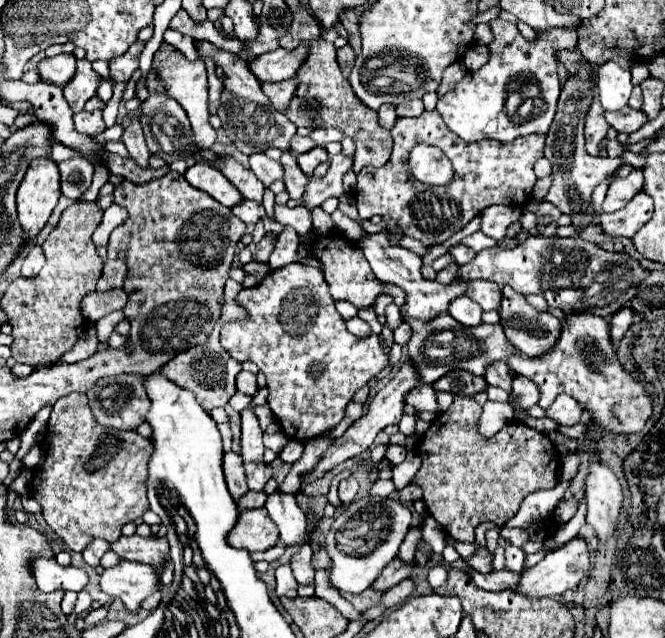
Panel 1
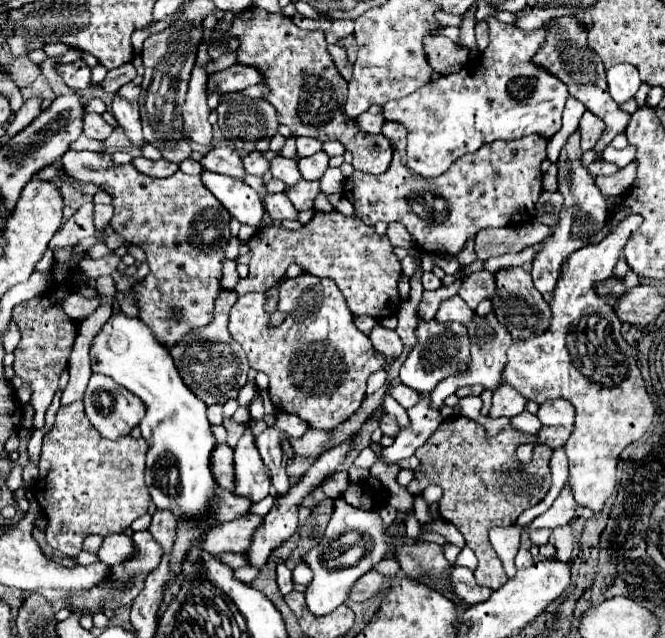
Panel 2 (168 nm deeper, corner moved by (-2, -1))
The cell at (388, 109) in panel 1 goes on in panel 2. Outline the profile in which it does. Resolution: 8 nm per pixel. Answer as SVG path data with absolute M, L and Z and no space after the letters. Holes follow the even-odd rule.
M371 106L371 110L359 114L353 122L359 126L359 130L363 130L367 134L379 134L385 124L383 114L381 114L381 106Z

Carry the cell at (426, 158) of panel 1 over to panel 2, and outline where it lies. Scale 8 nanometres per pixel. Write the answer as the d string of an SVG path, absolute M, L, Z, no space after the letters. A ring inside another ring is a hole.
M489 18L487 24L491 34L481 60L467 62L459 72L441 74L435 82L383 106L383 118L401 122L407 130L407 166L425 178L443 174L463 154L499 138L539 134L549 140L561 128L561 112L569 98L567 86L531 64L547 30L523 32L495 18Z

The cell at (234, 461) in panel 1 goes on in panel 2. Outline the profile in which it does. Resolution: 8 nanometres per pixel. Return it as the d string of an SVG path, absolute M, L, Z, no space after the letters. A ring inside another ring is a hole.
M217 444L211 452L211 474L213 480L221 486L231 490L233 482L233 450L227 444Z

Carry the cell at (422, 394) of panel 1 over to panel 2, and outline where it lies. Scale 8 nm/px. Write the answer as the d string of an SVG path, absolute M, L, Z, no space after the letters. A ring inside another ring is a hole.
M403 384L389 388L387 394L393 396L403 408L411 408L411 406L415 406L415 402L419 402L419 392L411 390L409 386L403 386Z

